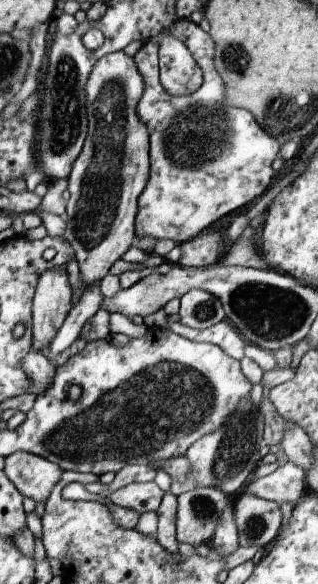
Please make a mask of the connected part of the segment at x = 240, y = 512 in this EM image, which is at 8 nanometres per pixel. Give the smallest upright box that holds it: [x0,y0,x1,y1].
[234,492,282,547]

